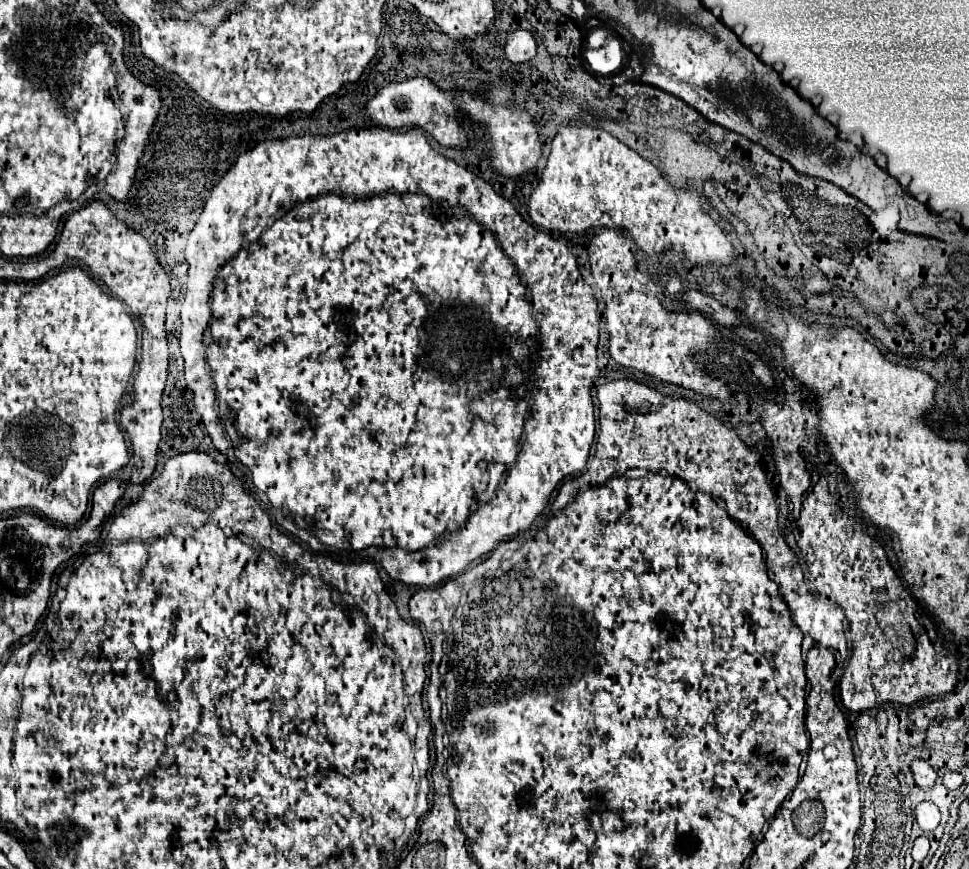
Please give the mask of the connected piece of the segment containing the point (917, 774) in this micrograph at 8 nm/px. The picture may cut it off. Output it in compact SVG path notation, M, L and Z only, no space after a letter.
M913 759L911 765L911 775L913 775L913 781L919 789L923 791L929 791L935 787L935 781L937 781L937 771L925 761L925 759Z

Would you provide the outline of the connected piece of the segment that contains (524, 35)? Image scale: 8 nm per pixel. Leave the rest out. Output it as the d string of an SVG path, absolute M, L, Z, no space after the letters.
M517 29L509 33L507 43L505 43L505 55L511 63L525 63L533 59L537 53L537 41L531 35L531 31Z

